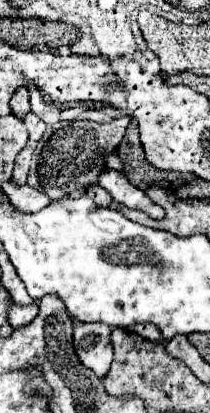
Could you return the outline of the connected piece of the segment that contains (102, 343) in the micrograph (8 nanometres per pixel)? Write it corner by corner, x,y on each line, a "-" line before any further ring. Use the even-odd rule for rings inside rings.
74,323
73,347
79,361
89,367
97,377
105,377
111,361
113,347
109,339
111,329
99,323

